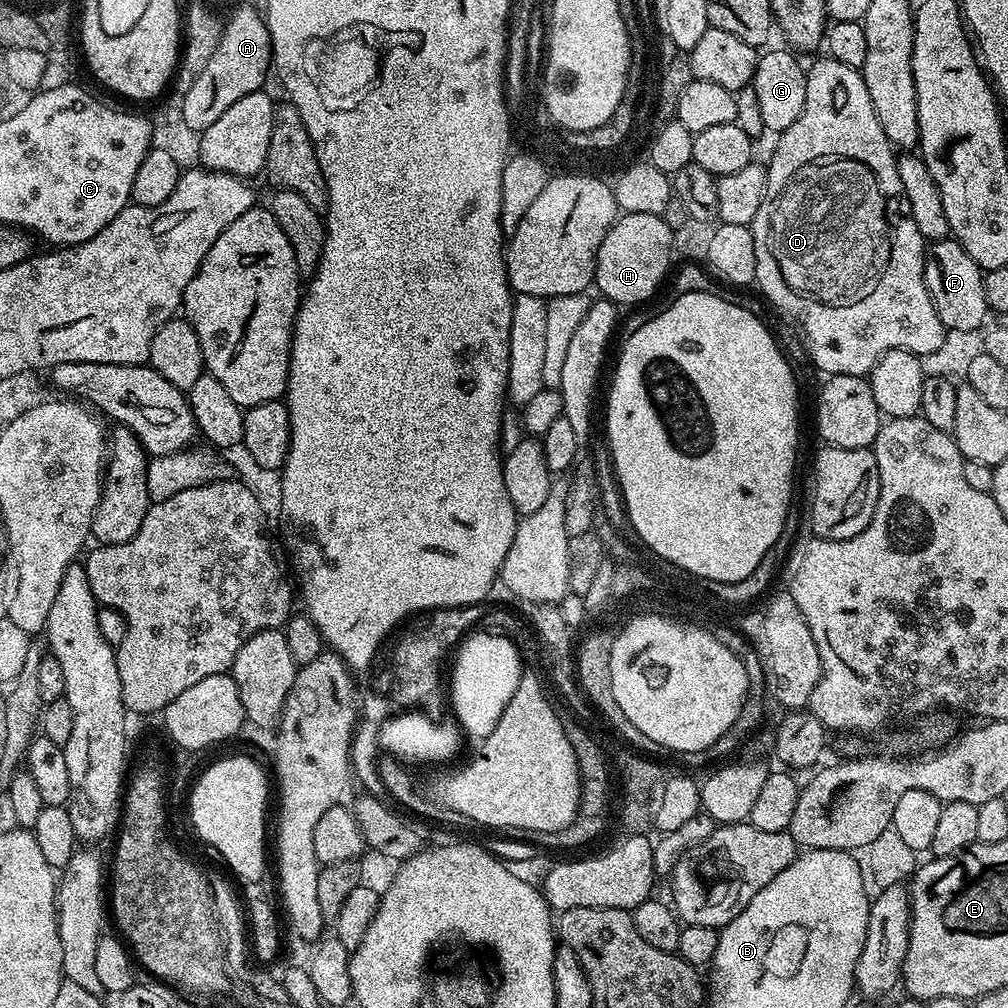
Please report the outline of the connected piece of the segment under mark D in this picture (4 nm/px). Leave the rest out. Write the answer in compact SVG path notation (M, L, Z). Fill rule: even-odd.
M824 158L814 164L808 164L805 168L800 168L792 176L792 180L782 190L782 194L776 197L772 210L772 229L770 238L772 239L772 249L774 258L778 262L778 270L782 270L782 278L798 294L814 298L819 304L853 304L855 300L866 298L870 290L882 278L886 270L886 262L890 262L890 250L892 249L892 234L890 231L890 212L884 209L886 198L878 186L872 171L862 162L857 160L842 160L839 158Z

